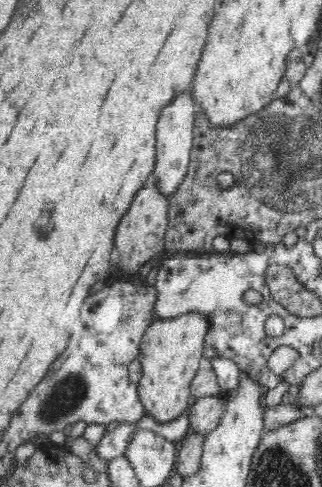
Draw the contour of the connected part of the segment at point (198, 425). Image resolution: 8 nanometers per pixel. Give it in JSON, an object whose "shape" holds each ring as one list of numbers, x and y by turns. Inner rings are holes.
{"shape":[[206,396,196,399,196,402,188,408,189,426,191,432,207,436,218,427,224,414,225,406,219,397]]}

